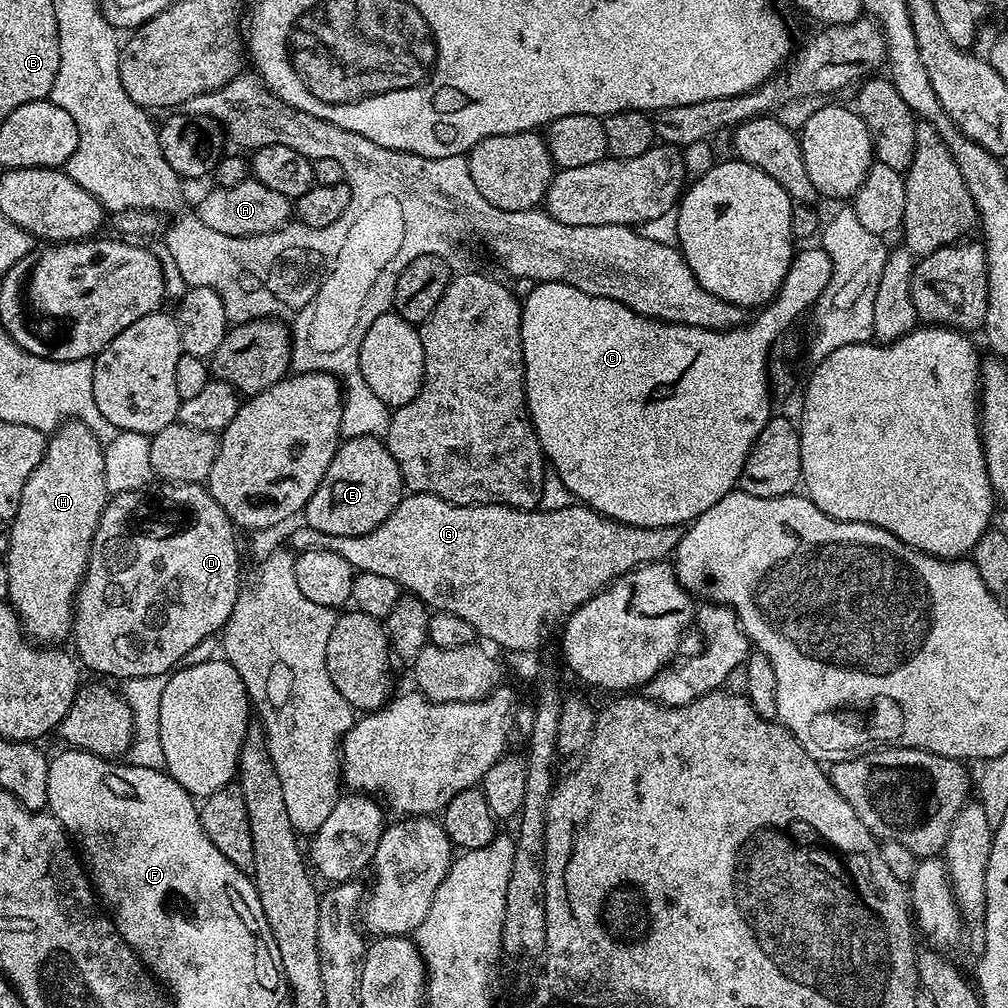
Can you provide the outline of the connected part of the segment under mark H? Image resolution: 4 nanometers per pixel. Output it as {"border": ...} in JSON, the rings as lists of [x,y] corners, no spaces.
{"border":[[[71,419],[61,424],[47,437],[42,462],[38,462],[30,478],[26,478],[26,486],[22,486],[22,502],[18,502],[16,516],[10,521],[8,529],[10,542],[6,557],[6,600],[20,617],[21,628],[37,645],[56,646],[64,642],[60,640],[67,641],[71,637],[76,592],[84,579],[92,539],[109,499],[104,469],[104,444],[81,420]]]}

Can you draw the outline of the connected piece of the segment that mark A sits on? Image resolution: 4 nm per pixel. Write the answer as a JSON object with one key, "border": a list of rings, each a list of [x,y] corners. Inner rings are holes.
{"border":[[[255,178],[238,182],[238,186],[229,188],[213,187],[213,192],[208,192],[200,200],[200,205],[194,208],[194,214],[210,230],[218,230],[218,234],[231,236],[257,236],[283,228],[289,223],[294,212],[293,201],[288,197],[270,190],[270,186],[262,186]]]}

